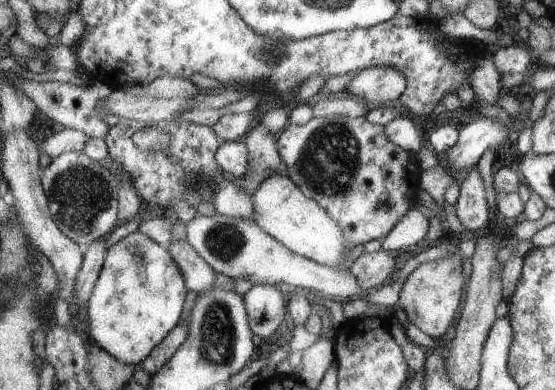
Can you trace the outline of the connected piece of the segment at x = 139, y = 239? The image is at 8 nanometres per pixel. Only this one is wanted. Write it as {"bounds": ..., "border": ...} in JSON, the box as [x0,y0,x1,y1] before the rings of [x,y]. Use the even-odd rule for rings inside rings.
{"bounds":[89,233,189,367],"border":[[[141,233],[125,236],[107,250],[100,278],[89,300],[90,340],[115,359],[139,367],[181,321],[189,290],[181,268],[168,249]]]}

